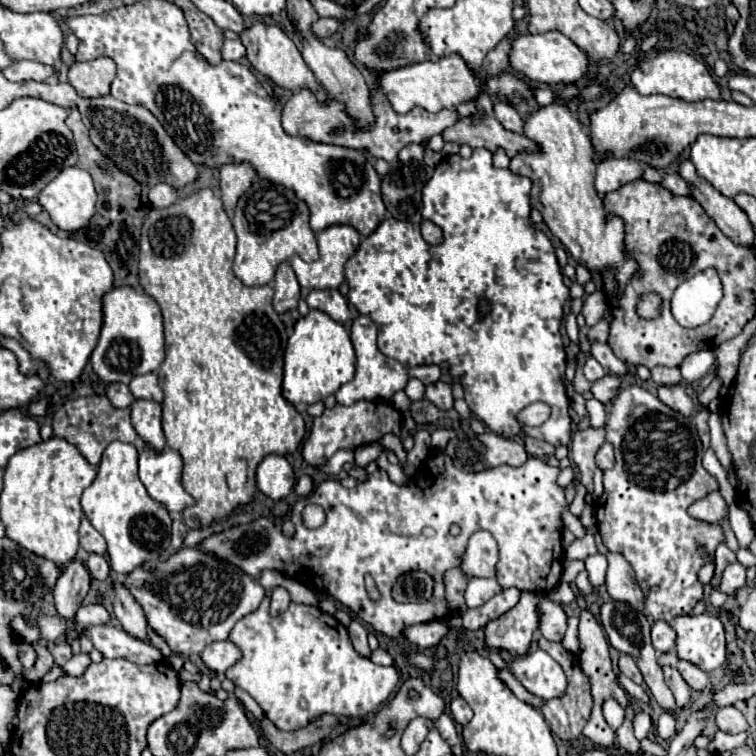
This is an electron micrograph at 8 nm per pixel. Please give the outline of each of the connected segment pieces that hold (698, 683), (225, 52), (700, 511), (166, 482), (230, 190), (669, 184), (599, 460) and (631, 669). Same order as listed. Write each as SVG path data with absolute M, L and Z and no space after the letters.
M678 660L676 668L692 690L704 690L706 688L708 674L704 670L700 670L698 666L692 666L692 662L684 662L684 660Z
M226 40L222 44L222 60L240 62L244 58L244 46L240 40Z
M712 492L706 498L696 500L690 508L688 514L696 520L704 520L704 522L720 522L728 512L728 504L724 502L724 498L720 496L720 492Z
M146 446L140 448L140 480L148 494L170 514L182 514L194 504L194 498L180 484L180 470L182 458L176 450L156 452Z
M240 162L240 164L224 164L220 168L220 190L222 190L222 202L224 210L232 214L240 194L248 190L252 184L252 178L256 176L256 170L250 162Z
M665 174L661 184L675 195L689 195L690 189L688 185L678 174Z
M604 442L596 454L596 464L600 470L606 470L606 468L612 468L614 466L614 448L612 444Z
M620 654L618 670L620 670L622 674L626 674L628 678L632 678L636 684L642 684L642 680L644 680L642 674L640 674L640 670L638 670L638 666L636 666L636 662L634 662L634 658L628 656L628 654Z

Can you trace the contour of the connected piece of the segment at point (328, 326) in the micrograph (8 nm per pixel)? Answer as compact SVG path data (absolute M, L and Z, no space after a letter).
M310 310L308 316L296 322L294 332L288 338L288 346L284 354L282 396L290 404L320 402L326 396L334 394L342 384L352 380L354 364L356 364L356 356L345 327L328 318L328 314L320 310Z

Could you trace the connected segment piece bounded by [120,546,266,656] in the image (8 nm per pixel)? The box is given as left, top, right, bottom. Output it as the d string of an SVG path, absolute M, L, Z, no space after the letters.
M198 546L182 548L150 570L138 566L120 582L144 608L148 626L180 656L200 654L210 642L226 640L234 624L254 612L266 596L258 580Z

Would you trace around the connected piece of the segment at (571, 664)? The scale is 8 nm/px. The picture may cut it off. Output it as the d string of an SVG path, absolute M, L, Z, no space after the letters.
M540 636L540 638L536 640L536 644L538 644L540 650L548 652L548 654L562 666L562 670L564 670L564 674L566 674L566 678L568 678L568 688L566 688L566 692L564 692L562 696L558 696L558 698L552 698L552 700L544 702L542 706L538 706L538 710L542 712L542 716L546 718L548 726L552 728L552 732L554 732L558 738L562 738L562 740L566 740L566 742L576 740L576 738L582 734L582 728L586 726L586 722L588 722L588 718L590 718L590 710L592 710L590 678L582 672L578 658L576 658L574 654L570 654L568 650L564 650L564 646L562 646L560 642L548 642L546 638Z

